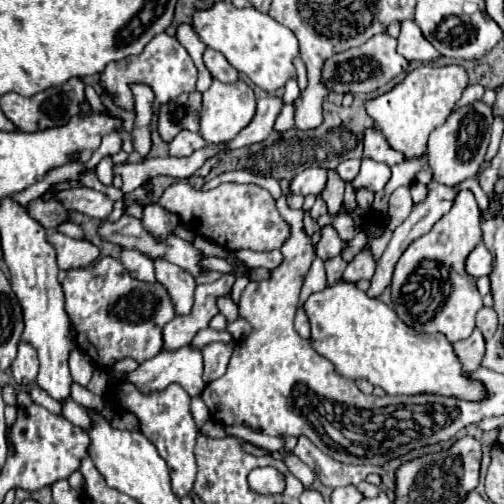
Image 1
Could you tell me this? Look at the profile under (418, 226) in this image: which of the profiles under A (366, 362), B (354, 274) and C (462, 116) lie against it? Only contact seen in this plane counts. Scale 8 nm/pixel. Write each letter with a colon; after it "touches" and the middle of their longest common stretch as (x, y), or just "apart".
A: touches (370, 296)
B: touches (374, 271)
C: touches (443, 183)

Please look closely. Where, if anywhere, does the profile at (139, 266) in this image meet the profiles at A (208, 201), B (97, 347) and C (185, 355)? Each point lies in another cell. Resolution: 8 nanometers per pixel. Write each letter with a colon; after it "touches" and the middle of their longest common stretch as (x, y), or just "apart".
A: apart
B: touches (134, 277)
C: apart

